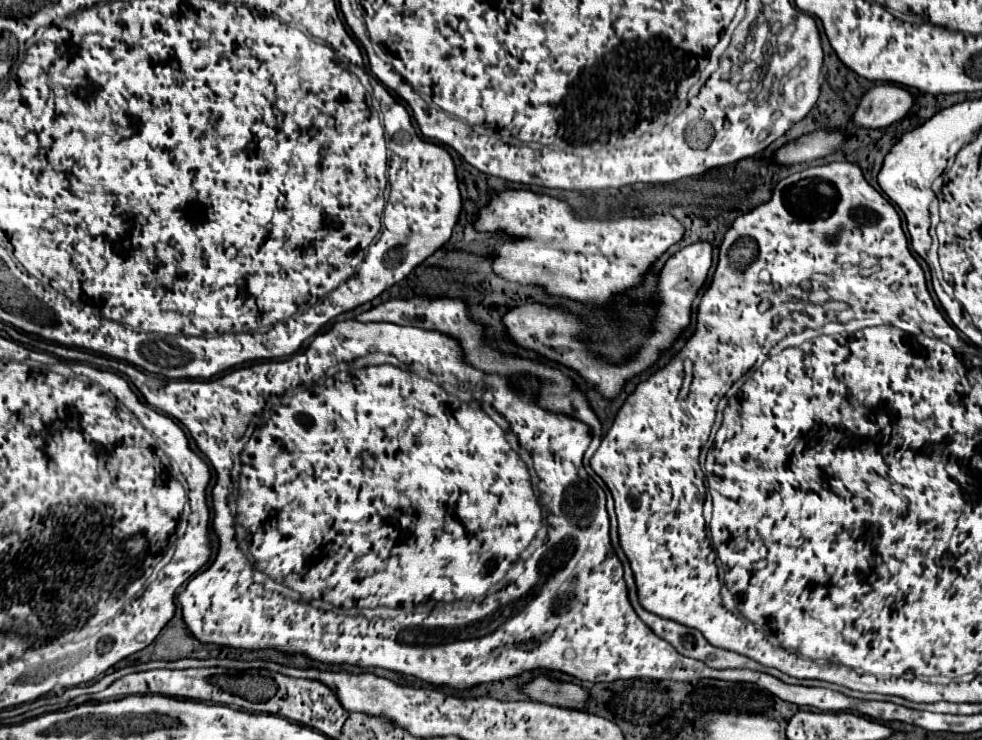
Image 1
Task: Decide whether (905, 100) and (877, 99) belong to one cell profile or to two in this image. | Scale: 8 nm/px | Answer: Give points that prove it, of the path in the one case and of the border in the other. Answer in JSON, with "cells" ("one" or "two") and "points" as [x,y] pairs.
{"cells":"one","points":[[895,93]]}

